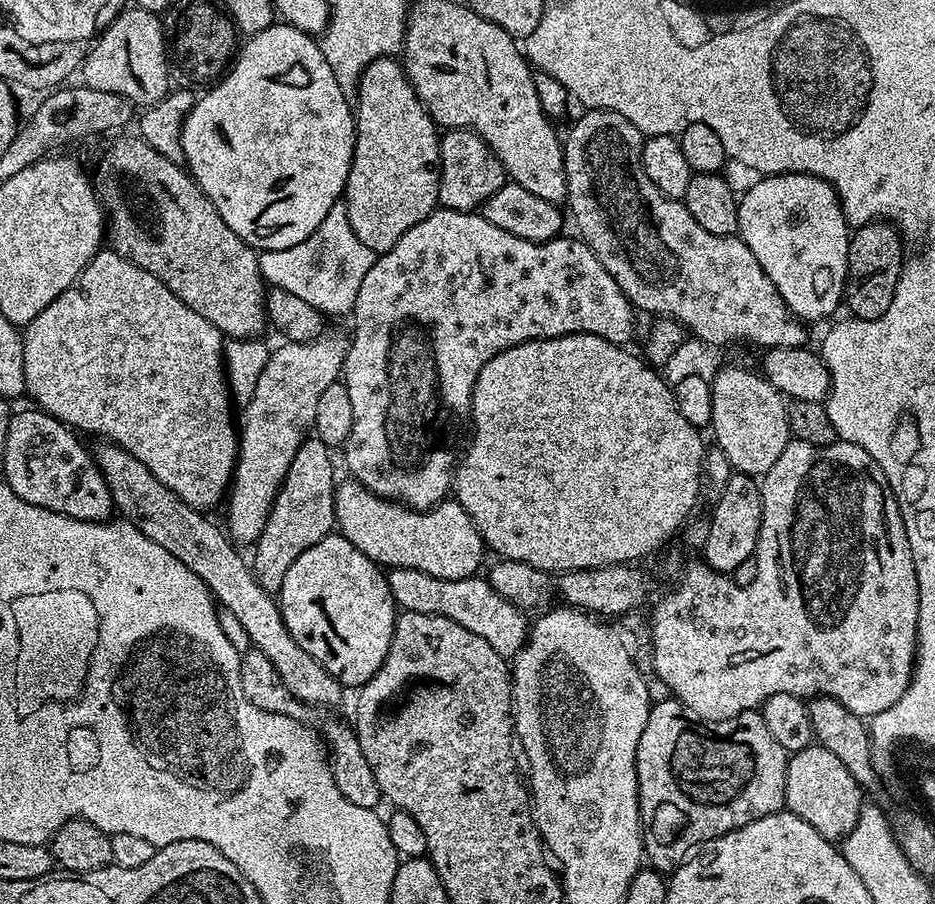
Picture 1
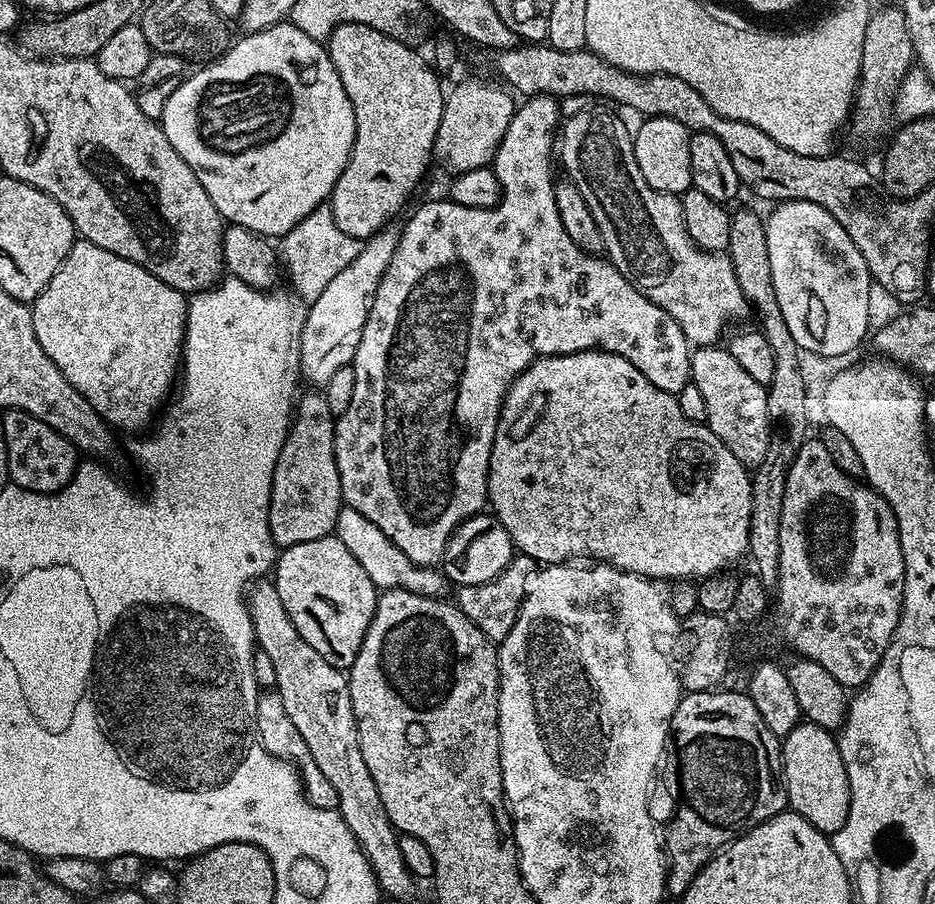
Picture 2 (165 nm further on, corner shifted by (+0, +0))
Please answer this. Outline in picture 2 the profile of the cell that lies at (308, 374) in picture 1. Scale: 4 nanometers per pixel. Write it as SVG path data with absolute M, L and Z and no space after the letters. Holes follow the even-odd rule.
M392 226L383 228L363 241L358 258L354 258L354 262L341 270L326 285L326 290L308 304L308 317L300 339L300 367L303 375L316 383L313 385L324 385L336 371L342 370L342 366L352 363L358 342L362 342L362 330L370 306L374 306L382 274L386 274L386 266L390 266L390 258L394 258L394 250L400 241L400 232L394 229Z

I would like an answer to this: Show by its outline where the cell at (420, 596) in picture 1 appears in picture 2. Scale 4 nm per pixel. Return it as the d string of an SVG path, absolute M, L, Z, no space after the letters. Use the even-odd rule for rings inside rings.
M347 506L341 507L334 535L342 542L342 546L346 546L346 550L350 550L350 554L354 554L354 558L358 558L362 570L366 570L370 582L374 582L378 590L397 588L437 598L449 595L450 581L439 567L423 568L410 562L410 558L406 558L406 554L402 554L402 550L398 550L398 546L394 546L394 542L390 542L386 534L382 534L382 530L378 530L378 526L370 522L370 518L362 518L358 510Z

